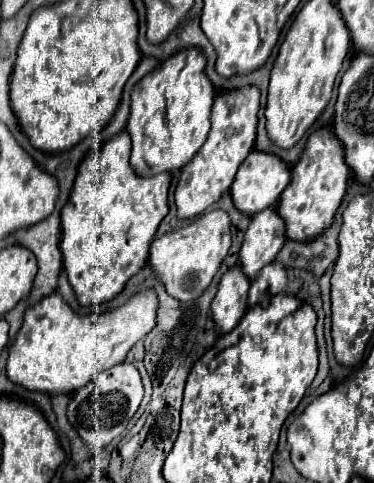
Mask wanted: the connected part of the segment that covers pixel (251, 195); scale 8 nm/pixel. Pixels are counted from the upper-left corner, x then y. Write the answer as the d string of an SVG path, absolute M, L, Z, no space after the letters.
M253 149L249 153L249 157L241 163L241 167L235 175L235 181L231 185L233 203L241 213L255 215L267 207L273 207L279 201L283 189L289 185L289 179L291 179L291 171L289 171L285 161L281 161L277 155Z

